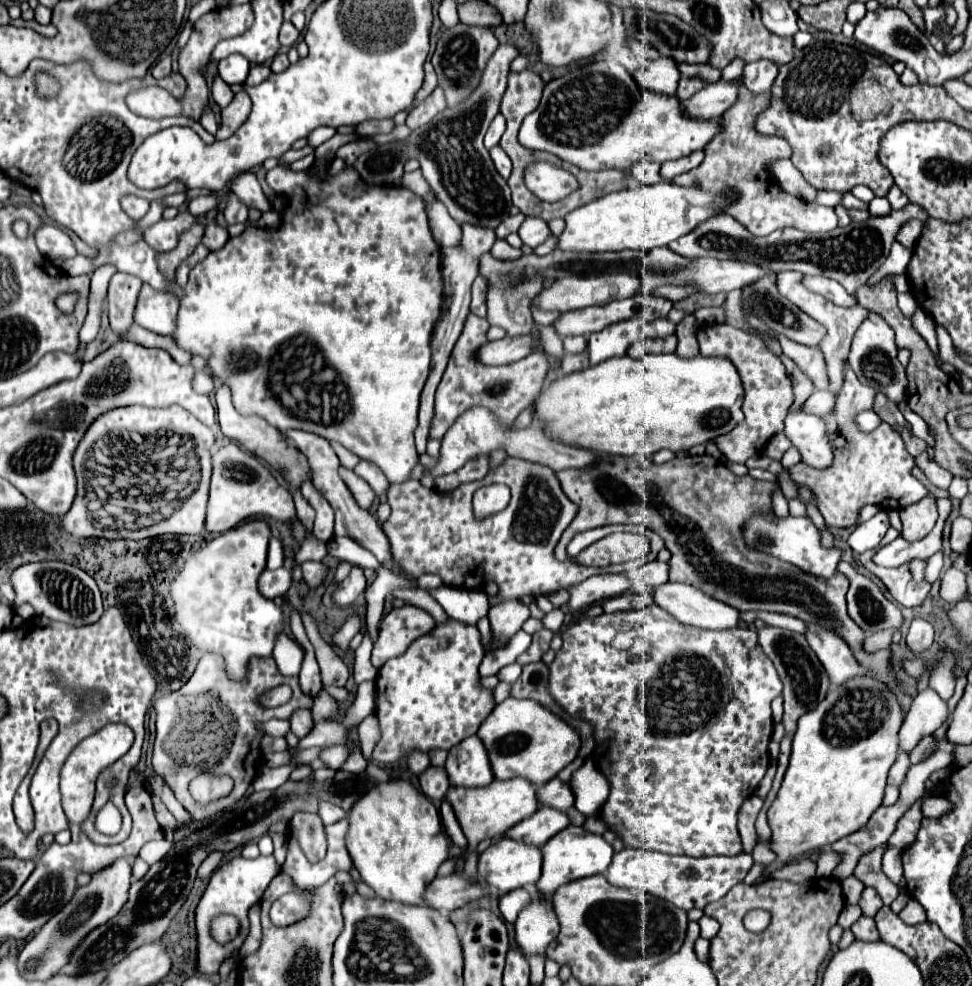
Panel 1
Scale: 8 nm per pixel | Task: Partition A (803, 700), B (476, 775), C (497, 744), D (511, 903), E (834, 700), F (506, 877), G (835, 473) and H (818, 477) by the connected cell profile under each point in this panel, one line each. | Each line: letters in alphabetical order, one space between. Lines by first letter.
A
B
C
D
E
F
G H

